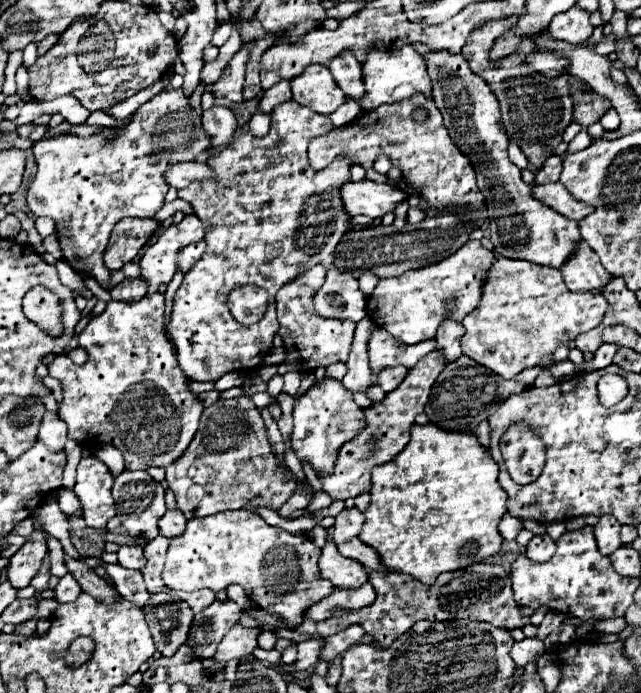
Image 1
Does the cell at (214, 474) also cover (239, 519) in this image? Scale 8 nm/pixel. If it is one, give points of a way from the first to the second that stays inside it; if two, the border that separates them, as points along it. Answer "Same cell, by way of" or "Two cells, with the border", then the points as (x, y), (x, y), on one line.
Two cells, with the border (187, 521), (190, 521), (194, 518), (211, 516), (212, 514), (218, 512), (225, 512), (230, 510), (244, 509), (250, 512), (257, 511)

